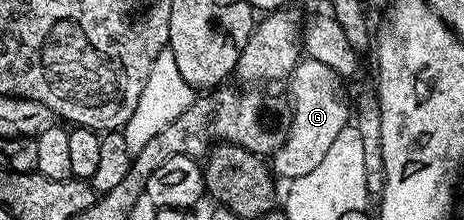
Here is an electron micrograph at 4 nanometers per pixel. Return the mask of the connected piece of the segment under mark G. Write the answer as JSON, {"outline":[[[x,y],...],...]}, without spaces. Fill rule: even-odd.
{"outline":[[[309,56],[298,61],[294,67],[293,76],[288,82],[289,93],[293,96],[293,117],[291,113],[287,125],[289,137],[271,157],[271,169],[278,178],[292,179],[315,171],[315,167],[323,163],[323,155],[327,155],[331,143],[335,143],[335,139],[339,139],[339,135],[350,124],[350,106],[348,109],[333,94],[337,83],[339,77],[327,63],[317,62]]]}

